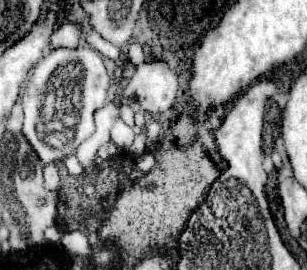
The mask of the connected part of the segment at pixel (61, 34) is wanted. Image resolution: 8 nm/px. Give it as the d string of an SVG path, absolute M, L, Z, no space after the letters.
M67 22L63 26L59 26L53 36L51 36L51 44L49 44L49 50L55 50L55 48L71 48L75 50L79 46L79 40L81 40L81 26L75 24L75 22Z

